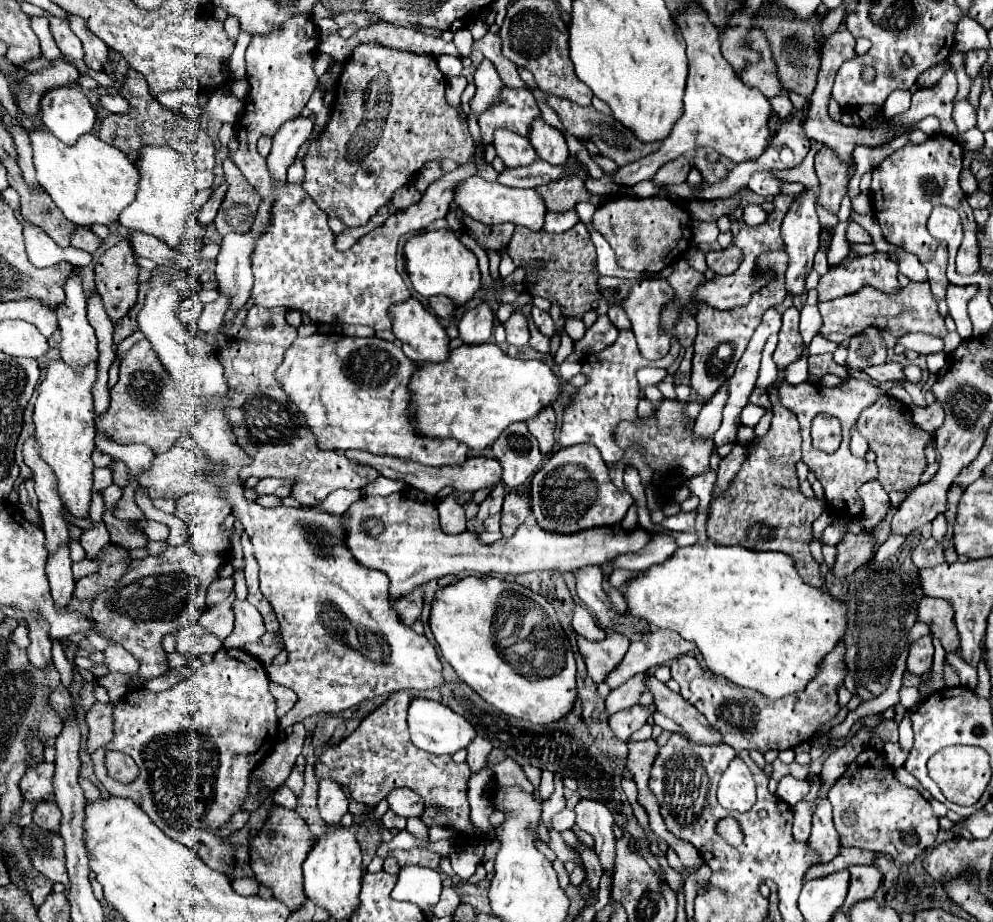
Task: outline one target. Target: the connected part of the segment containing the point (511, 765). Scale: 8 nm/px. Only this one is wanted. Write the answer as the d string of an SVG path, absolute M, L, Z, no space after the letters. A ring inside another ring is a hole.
M505 757L505 759L499 761L499 763L489 763L487 767L493 771L495 779L497 779L501 785L521 785L523 789L533 791L533 785L531 785L529 779L525 777L523 769L521 769L511 757Z

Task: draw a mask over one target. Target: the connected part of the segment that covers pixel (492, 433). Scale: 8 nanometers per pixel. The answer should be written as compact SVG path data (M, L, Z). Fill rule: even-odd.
M497 343L461 345L445 363L425 363L409 383L413 425L427 437L457 439L483 451L511 425L529 421L563 393L563 381L537 359L521 361L505 355Z

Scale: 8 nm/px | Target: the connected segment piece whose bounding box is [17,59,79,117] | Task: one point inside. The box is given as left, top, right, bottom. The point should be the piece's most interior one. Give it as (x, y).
(58, 74)

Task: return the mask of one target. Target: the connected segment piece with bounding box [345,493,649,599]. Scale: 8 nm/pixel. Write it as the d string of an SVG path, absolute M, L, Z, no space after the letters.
M407 493L361 497L349 507L345 517L349 549L361 565L379 569L389 577L393 599L431 579L457 575L459 571L477 571L481 575L523 575L543 569L571 571L577 565L601 565L617 555L639 551L649 541L649 533L645 529L625 531L621 527L593 527L561 535L541 529L535 519L529 517L509 539L483 543L475 531L463 531L457 535L443 533L437 507L431 503L417 503L409 499Z

